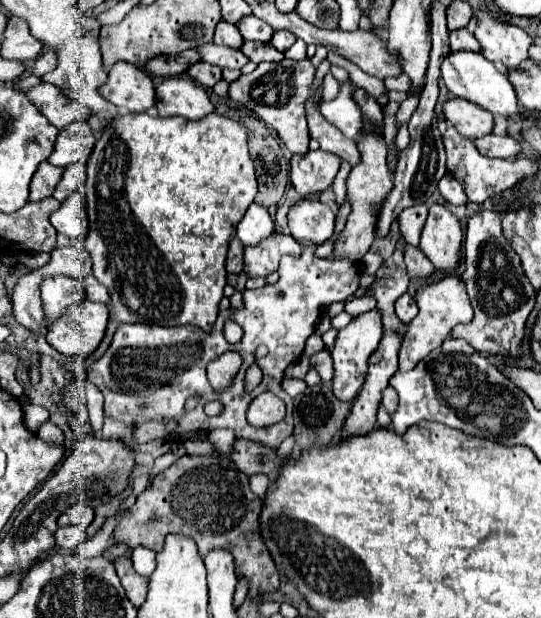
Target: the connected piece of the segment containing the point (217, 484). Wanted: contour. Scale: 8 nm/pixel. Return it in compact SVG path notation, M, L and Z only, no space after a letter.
M184 454L168 470L160 472L142 494L136 504L124 512L106 520L102 530L78 546L78 554L84 558L100 556L114 542L128 544L130 548L142 544L156 552L162 552L166 534L182 534L196 542L198 554L204 558L210 550L230 550L236 564L238 580L248 582L248 600L262 602L264 594L280 588L280 574L270 558L268 548L260 538L258 514L262 500L250 490L248 476L236 468L236 464L224 456L192 456Z

